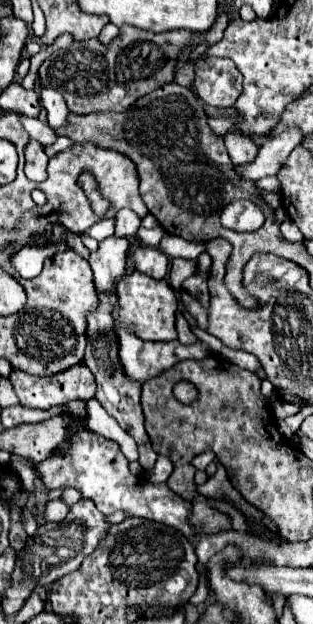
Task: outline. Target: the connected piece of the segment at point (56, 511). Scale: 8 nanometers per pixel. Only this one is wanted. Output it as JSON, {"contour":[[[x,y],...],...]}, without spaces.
{"contour":[[[51,500],[47,502],[45,510],[43,510],[43,522],[61,522],[69,512],[69,506],[63,504],[61,500]]]}

